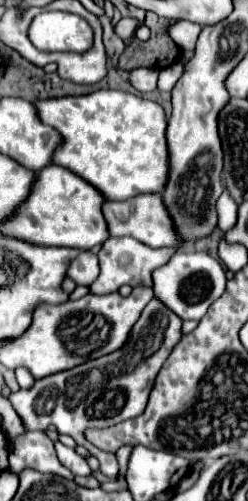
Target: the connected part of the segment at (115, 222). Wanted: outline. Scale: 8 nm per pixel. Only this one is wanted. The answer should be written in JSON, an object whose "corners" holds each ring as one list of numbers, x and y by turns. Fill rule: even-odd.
{"corners":[[141,194,133,200,103,204,103,214,111,236,131,236,151,248,183,248,181,236,173,232,173,220,169,220,169,212,165,212,161,194]]}

